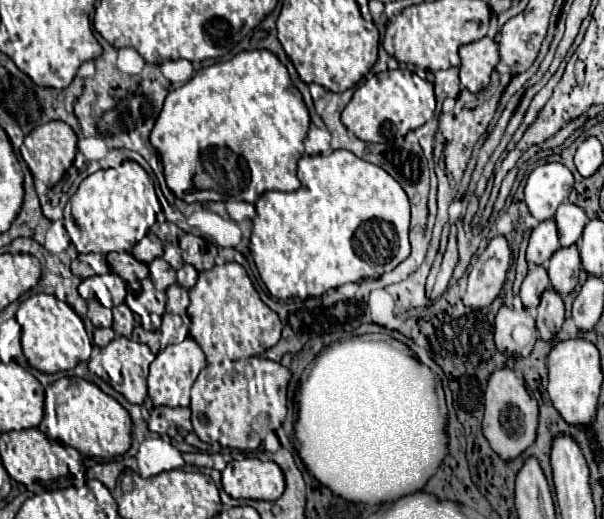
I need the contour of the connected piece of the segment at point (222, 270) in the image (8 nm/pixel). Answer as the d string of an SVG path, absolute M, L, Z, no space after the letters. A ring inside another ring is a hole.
M236 261L216 265L198 275L196 285L190 289L190 335L206 353L208 363L228 359L250 359L274 347L280 339L282 323L278 315L262 303L244 267Z

